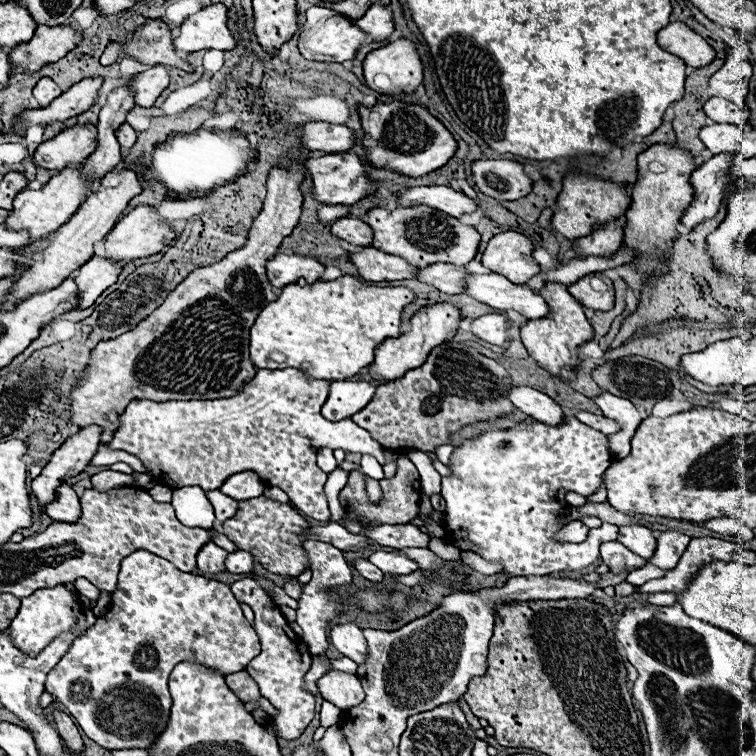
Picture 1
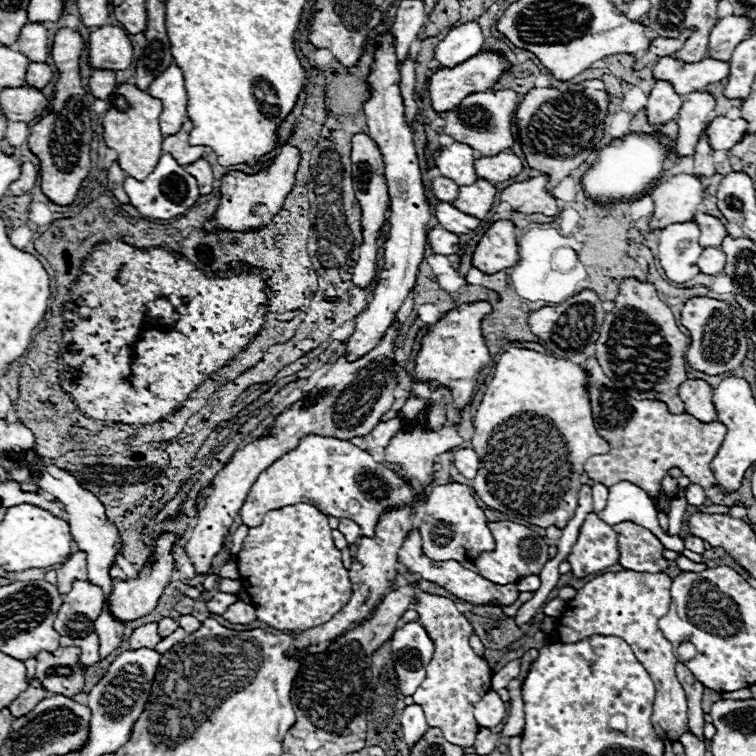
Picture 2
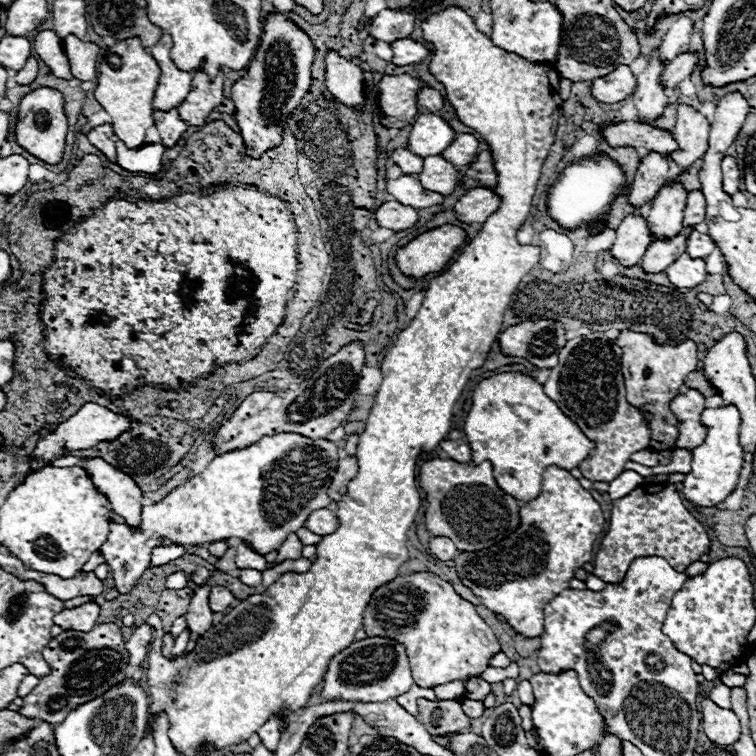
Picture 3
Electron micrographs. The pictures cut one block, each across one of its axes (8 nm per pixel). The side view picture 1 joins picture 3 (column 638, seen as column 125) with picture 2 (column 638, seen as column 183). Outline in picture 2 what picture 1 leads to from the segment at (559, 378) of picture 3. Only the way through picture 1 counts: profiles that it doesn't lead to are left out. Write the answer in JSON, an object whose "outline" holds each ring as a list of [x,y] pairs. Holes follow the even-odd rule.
{"outline":[[[596,357],[588,358],[582,364],[582,368],[588,372],[588,396],[590,396],[590,404],[592,404],[594,424],[598,428],[598,434],[602,434],[602,438],[610,444],[610,452],[608,454],[592,456],[584,464],[586,474],[594,482],[602,482],[606,486],[614,486],[614,484],[618,484],[622,480],[630,480],[632,484],[638,484],[638,488],[642,488],[644,492],[656,494],[664,474],[668,472],[668,468],[680,468],[682,474],[688,476],[692,484],[700,484],[706,490],[716,486],[716,478],[714,478],[714,474],[710,470],[710,462],[716,456],[716,452],[718,452],[718,448],[720,448],[720,444],[724,440],[724,434],[726,434],[726,426],[722,422],[704,424],[704,422],[696,420],[694,416],[690,416],[686,412],[684,414],[670,414],[664,402],[630,398],[628,394],[618,390],[614,382],[602,372]]]}

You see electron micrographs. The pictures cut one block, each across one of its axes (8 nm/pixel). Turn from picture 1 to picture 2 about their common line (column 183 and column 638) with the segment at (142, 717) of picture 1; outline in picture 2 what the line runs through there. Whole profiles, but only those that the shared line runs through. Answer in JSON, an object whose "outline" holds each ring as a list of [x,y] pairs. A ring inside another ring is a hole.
{"outline":[[[608,572],[586,582],[578,594],[566,602],[562,618],[556,620],[556,628],[546,634],[546,642],[562,642],[572,644],[580,642],[586,636],[602,634],[602,636],[620,636],[632,646],[632,652],[640,664],[650,672],[654,680],[656,698],[652,706],[652,726],[662,740],[678,740],[684,732],[688,732],[686,724],[686,694],[682,684],[676,678],[678,658],[674,656],[672,644],[664,638],[658,628],[658,620],[668,614],[670,608],[670,586],[672,578],[664,572]]]}

